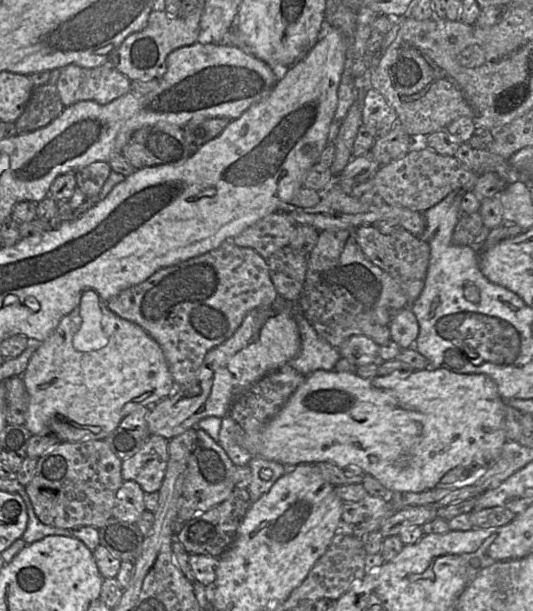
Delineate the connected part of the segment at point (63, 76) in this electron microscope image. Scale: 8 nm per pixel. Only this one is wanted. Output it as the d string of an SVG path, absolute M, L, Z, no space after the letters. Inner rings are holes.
M111 60L94 68L82 68L70 64L61 68L60 71L55 85L65 107L85 100L95 101L98 104L108 104L131 90L131 81L116 69Z

